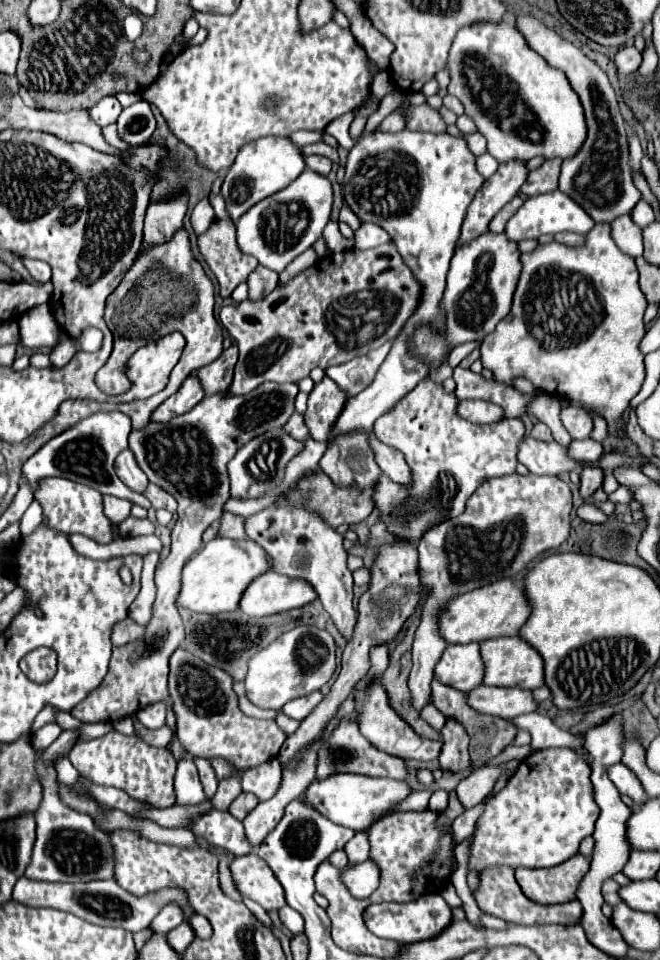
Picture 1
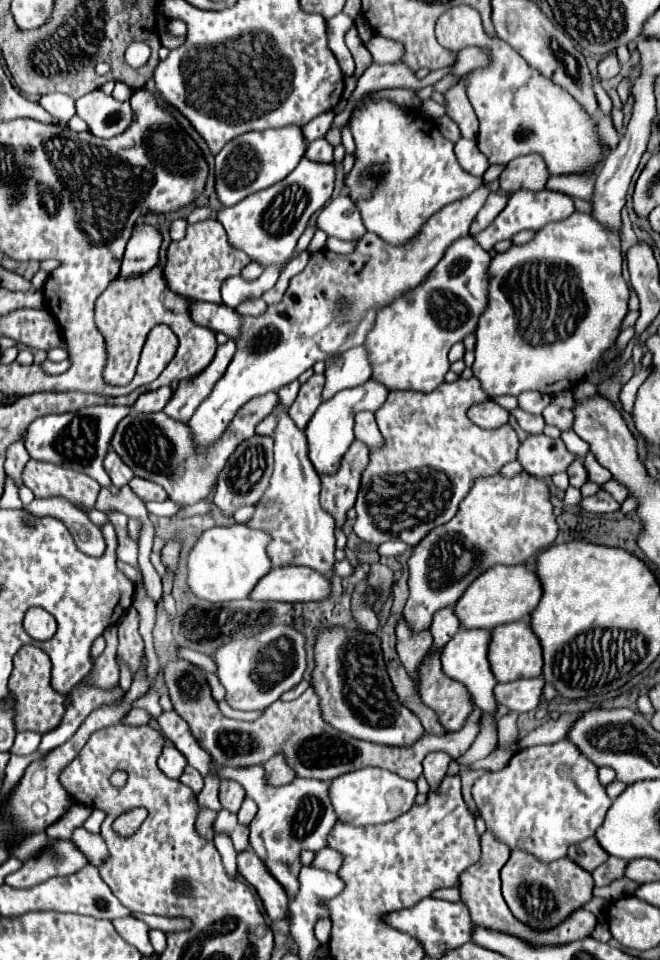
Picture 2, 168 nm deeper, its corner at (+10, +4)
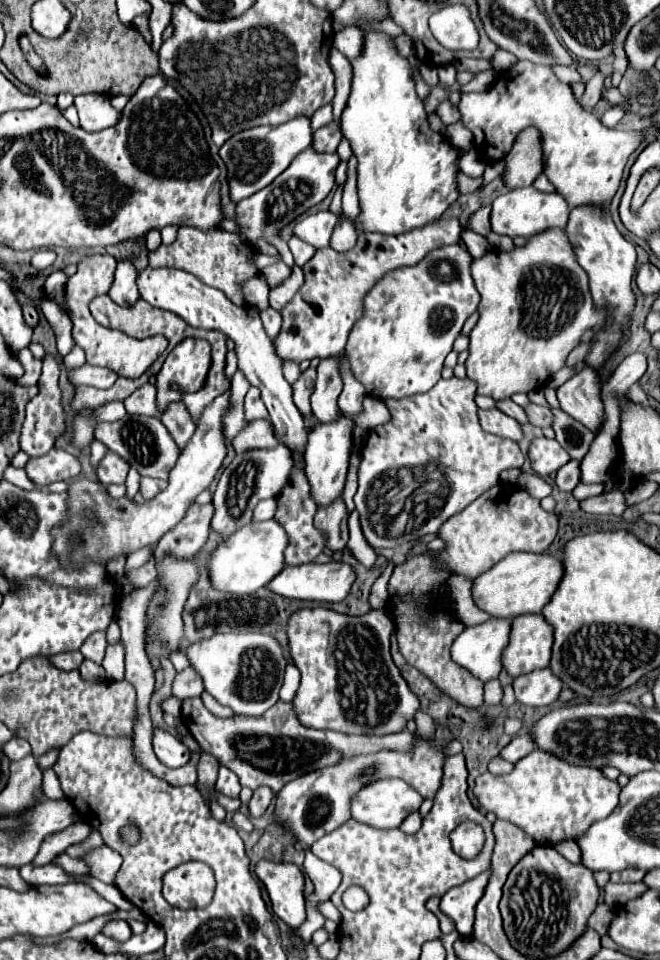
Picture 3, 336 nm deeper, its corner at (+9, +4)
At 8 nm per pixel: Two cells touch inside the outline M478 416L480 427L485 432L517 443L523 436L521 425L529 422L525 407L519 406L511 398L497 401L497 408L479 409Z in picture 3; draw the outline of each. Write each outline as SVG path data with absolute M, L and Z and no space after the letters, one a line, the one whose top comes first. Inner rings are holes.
M511 398L497 401L497 409L514 418L521 425L528 424L529 422L529 415L526 414L525 407L519 406Z
M497 408L489 410L479 409L480 427L489 434L501 436L514 442L519 442L523 436L521 424L514 418L507 416Z

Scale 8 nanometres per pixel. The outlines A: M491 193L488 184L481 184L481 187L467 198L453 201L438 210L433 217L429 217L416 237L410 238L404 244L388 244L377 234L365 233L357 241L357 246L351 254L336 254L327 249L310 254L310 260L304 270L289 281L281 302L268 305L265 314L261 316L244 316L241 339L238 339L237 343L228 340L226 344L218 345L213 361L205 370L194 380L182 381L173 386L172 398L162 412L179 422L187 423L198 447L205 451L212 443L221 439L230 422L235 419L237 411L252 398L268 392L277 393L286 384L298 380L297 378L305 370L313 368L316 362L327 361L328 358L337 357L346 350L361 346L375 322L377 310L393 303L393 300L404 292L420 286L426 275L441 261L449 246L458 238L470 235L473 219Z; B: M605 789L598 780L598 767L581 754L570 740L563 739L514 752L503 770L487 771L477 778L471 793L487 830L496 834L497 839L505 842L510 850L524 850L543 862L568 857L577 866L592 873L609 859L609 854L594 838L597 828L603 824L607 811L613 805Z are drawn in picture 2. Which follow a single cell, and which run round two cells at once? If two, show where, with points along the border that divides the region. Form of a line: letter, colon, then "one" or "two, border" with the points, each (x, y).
A: two, border (236, 343), (234, 354), (224, 374), (198, 405), (191, 417), (185, 422)
B: two, border (593, 837), (589, 836), (572, 845), (566, 851), (567, 856)

